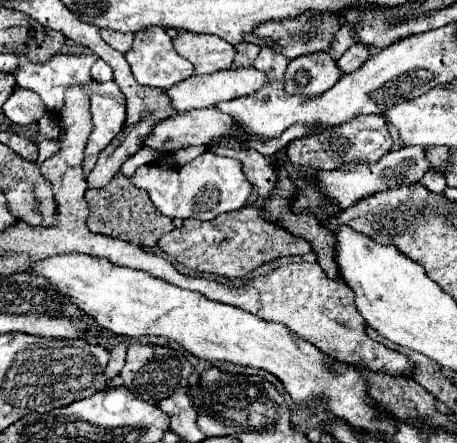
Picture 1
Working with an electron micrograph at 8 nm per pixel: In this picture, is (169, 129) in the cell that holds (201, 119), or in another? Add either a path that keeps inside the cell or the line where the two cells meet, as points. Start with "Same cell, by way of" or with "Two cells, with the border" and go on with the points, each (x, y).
Same cell, by way of (185, 126)

